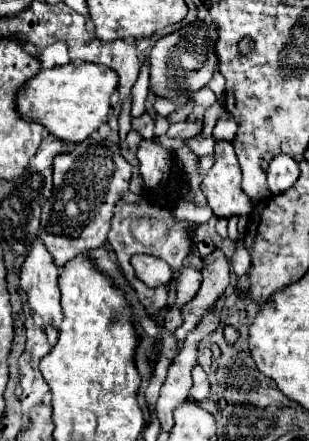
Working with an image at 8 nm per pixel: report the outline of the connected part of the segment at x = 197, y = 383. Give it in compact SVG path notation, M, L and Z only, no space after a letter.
M200 365L192 369L192 379L194 379L194 385L190 389L190 397L194 397L196 401L204 401L210 395L210 383Z

